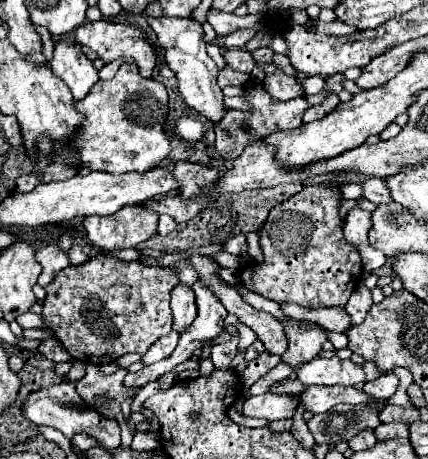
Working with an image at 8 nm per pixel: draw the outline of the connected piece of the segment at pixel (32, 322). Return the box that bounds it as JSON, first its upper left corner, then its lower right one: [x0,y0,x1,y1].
[17,312,45,328]

